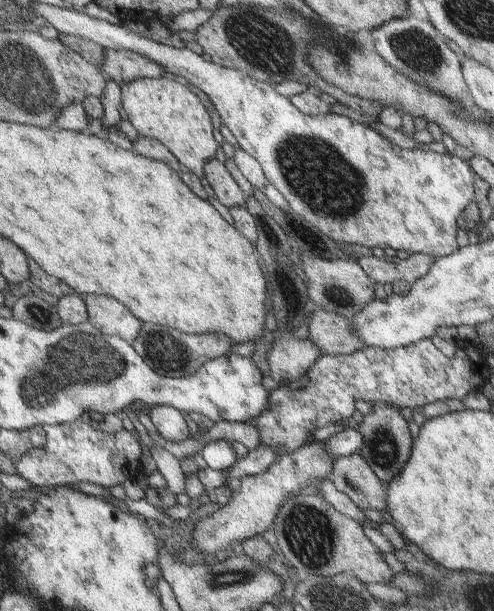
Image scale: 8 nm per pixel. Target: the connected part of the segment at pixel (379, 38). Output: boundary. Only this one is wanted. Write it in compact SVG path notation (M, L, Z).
M405 16L383 23L370 31L371 40L377 54L386 59L395 70L406 74L412 81L425 85L447 98L459 102L469 102L468 86L465 84L460 58L449 50L436 28L429 22Z

